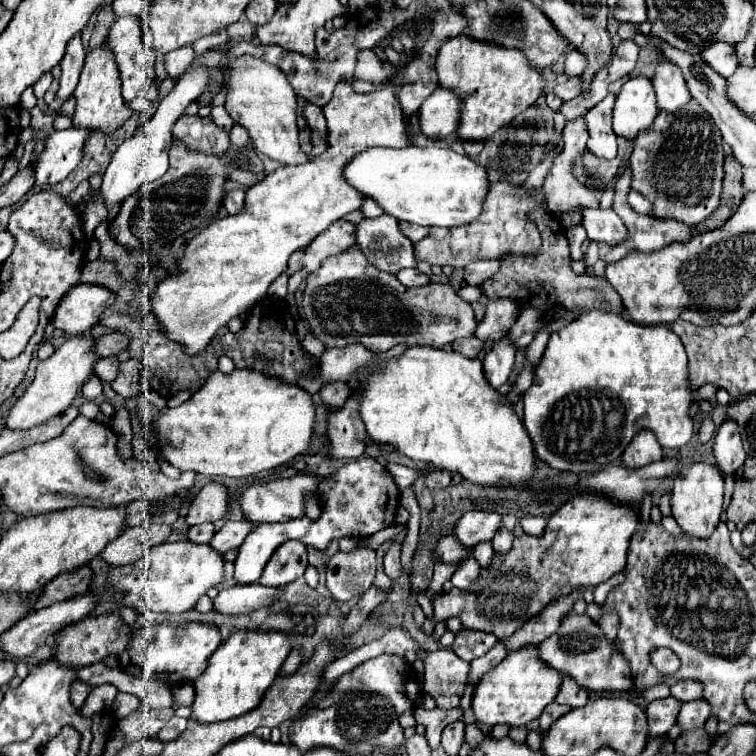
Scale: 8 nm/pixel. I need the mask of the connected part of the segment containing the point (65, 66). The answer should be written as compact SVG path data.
M80 36L72 38L68 52L64 54L64 58L60 62L62 78L60 78L60 88L58 88L58 94L56 94L60 100L68 100L72 96L72 92L76 90L78 76L80 76L80 70L84 66L84 56L86 56L86 50L82 48Z

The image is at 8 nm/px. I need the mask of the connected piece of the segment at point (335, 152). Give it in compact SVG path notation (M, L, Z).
M338 84L332 100L322 108L328 120L328 152L318 158L310 158L308 164L282 166L274 174L268 174L264 182L252 186L246 192L244 210L210 224L206 230L202 230L190 240L184 258L180 258L178 262L182 270L178 276L168 276L158 284L154 292L138 292L138 304L144 312L150 312L150 316L156 316L160 320L170 340L184 344L190 354L202 352L210 344L210 340L228 324L230 318L240 316L246 308L254 306L260 298L266 296L268 286L288 268L288 258L298 248L308 246L318 234L322 234L322 230L326 230L326 226L362 208L366 196L358 194L358 190L354 190L354 186L350 186L346 178L342 178L342 168L346 168L346 162L350 162L350 158L354 158L354 154L360 154L362 150L374 146L402 148L414 144L410 124L406 122L398 102L398 92L398 84L370 94L358 94L352 90L352 86Z

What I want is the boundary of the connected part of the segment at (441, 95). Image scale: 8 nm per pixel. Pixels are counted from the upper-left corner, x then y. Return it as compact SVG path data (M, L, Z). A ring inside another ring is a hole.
M438 86L420 108L420 130L430 138L444 138L456 132L460 110L462 98L454 90Z

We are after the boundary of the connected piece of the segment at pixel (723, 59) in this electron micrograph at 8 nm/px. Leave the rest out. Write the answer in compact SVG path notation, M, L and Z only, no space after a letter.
M714 42L702 52L702 58L724 78L734 74L738 68L738 58L734 58L734 46L726 42Z

